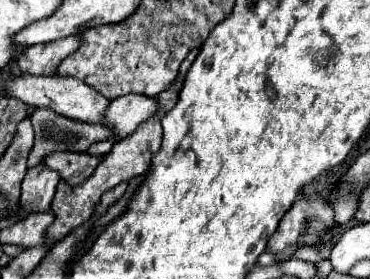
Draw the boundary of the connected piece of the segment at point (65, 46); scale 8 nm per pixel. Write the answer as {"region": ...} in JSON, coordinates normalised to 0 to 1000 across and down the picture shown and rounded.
{"region":[[[219,122],[181,129],[170,143],[149,143],[138,158],[105,158],[105,165],[78,165],[57,186],[46,208],[51,244],[78,251],[84,265],[111,265],[111,272],[149,272],[159,229],[186,208],[208,172],[219,165]]]}

